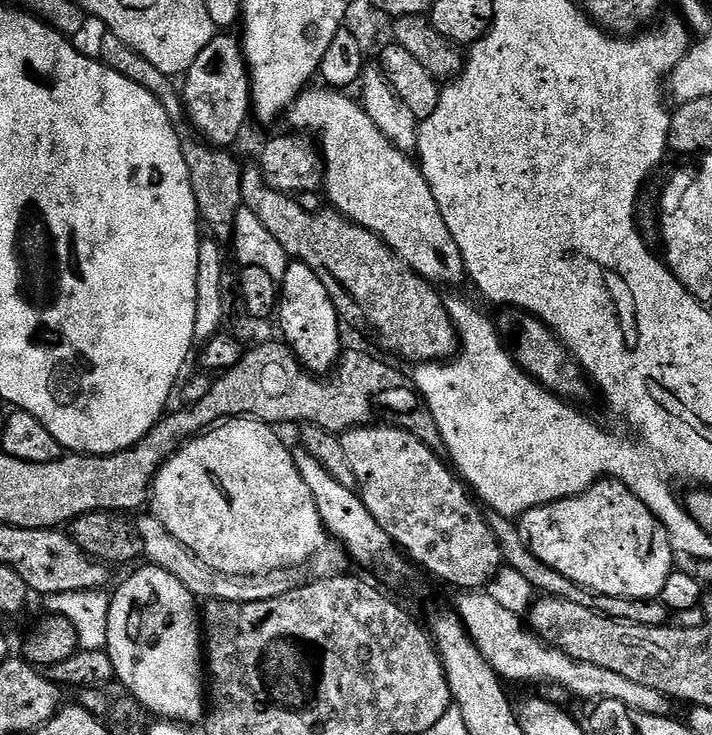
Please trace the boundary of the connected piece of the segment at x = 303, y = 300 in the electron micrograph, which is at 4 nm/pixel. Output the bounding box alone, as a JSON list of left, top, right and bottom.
[278,263,342,374]

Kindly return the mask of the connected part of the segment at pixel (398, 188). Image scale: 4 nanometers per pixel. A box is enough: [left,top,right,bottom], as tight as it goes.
[286,88,465,284]

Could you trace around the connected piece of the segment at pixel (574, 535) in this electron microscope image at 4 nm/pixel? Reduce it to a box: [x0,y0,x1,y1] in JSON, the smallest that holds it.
[518,478,674,601]

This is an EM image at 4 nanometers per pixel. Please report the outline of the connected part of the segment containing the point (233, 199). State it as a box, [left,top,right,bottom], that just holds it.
[181,137,243,244]

